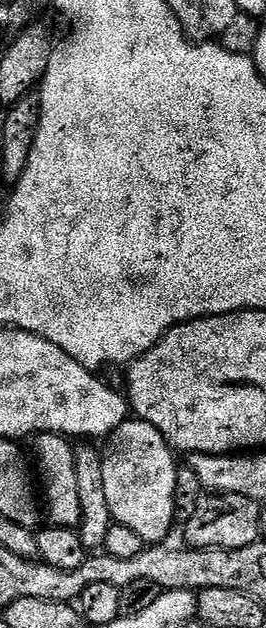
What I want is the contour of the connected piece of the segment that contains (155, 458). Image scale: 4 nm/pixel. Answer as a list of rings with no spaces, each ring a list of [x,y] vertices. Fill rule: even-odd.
[[[134,416],[128,417],[119,428],[109,437],[106,443],[107,450],[103,454],[103,475],[105,476],[105,497],[109,504],[109,512],[112,519],[118,525],[137,532],[145,544],[163,544],[168,541],[171,529],[177,526],[175,517],[175,497],[177,496],[177,476],[179,475],[180,463],[175,462],[176,451],[171,445],[153,428],[153,424],[143,421]]]

